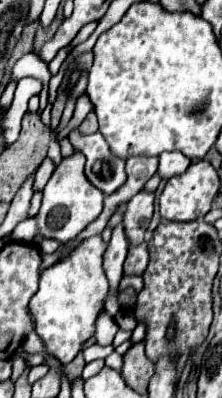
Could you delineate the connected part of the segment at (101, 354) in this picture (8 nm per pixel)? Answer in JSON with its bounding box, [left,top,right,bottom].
[83,343,115,363]

